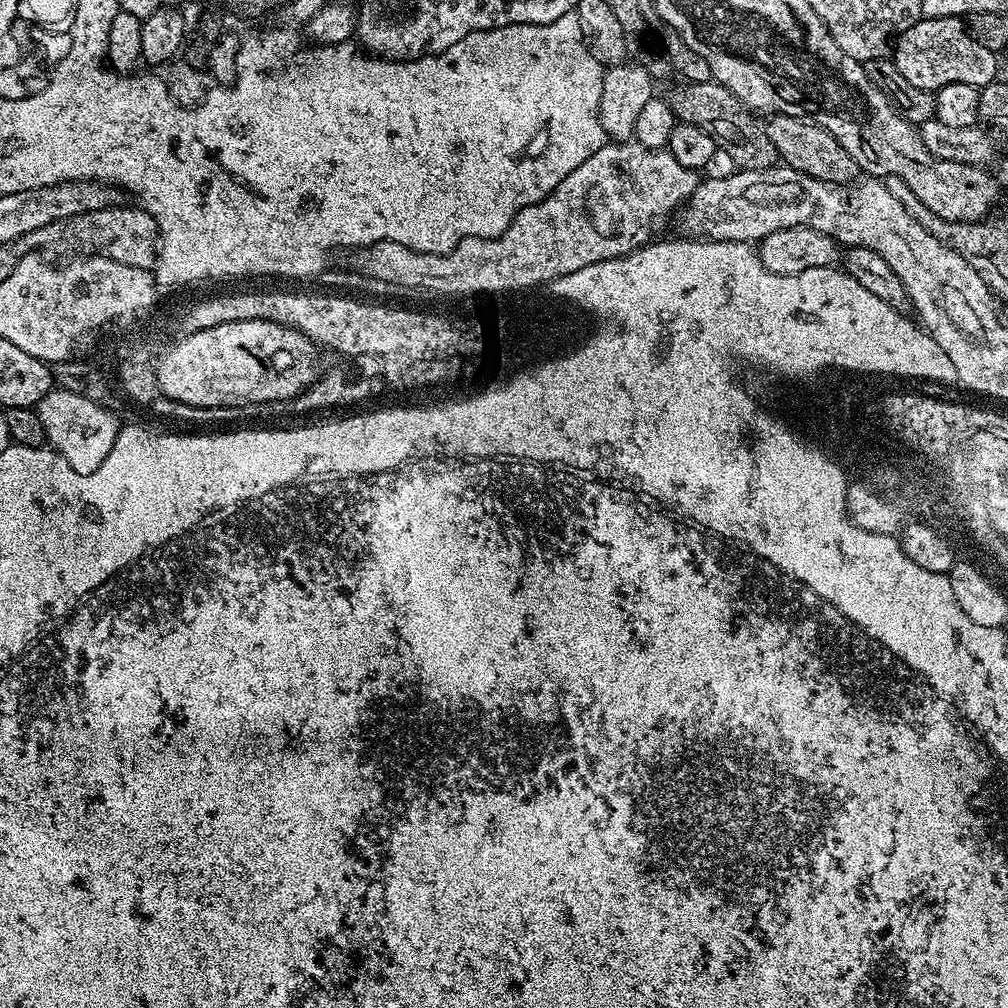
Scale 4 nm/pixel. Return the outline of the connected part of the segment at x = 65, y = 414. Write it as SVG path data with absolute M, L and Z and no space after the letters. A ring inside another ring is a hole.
M53 387L34 410L42 422L45 441L62 454L78 474L94 474L94 470L106 462L122 427L122 420L115 416L117 413L113 409L79 397L71 387Z

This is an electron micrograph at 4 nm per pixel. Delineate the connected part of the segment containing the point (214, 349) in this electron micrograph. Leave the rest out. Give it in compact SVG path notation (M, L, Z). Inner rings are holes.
M238 321L226 322L225 325L214 326L213 329L198 330L197 332L190 332L181 335L181 340L176 340L167 345L163 351L160 352L158 359L155 361L154 375L156 378L156 388L159 395L169 396L169 401L176 401L180 404L194 408L237 408L245 410L251 404L265 404L271 406L277 402L287 402L295 400L305 395L305 389L311 387L312 384L317 383L318 371L316 372L316 351L317 345L313 343L310 337L298 331L298 329L288 328L285 325L279 325L278 322L272 321Z

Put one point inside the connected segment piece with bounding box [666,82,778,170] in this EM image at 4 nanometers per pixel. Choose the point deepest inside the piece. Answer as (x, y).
(711, 107)

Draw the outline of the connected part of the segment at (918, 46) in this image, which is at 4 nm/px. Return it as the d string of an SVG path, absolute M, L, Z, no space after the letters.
M959 15L920 19L917 24L895 37L894 59L898 74L902 74L906 82L930 93L935 93L936 89L942 86L950 86L950 82L966 82L966 86L981 89L998 76L997 53L980 45Z

